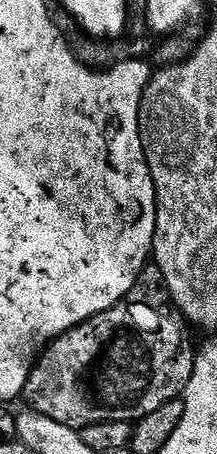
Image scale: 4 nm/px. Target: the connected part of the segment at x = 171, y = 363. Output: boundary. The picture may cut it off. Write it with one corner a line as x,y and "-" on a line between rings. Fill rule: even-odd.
149,263
144,266
144,270
138,275
136,286
120,302
114,307
86,319
70,331
66,331
62,336
51,342
48,348
37,357
22,394
23,400
28,400
27,408
31,412
40,413
46,419
54,419
54,423
62,423
66,427
77,431
90,427
94,423
106,423
107,421
138,422
146,415
150,415
150,411
158,411
158,407
166,407
166,403
177,400
183,394
186,383
190,383
190,375
194,371
194,363
196,362
196,353
194,352
194,345
192,349
191,339
188,338
187,328
189,329
189,326
186,324
184,314
172,302
172,296
166,287
166,279
162,275
162,271
155,263

